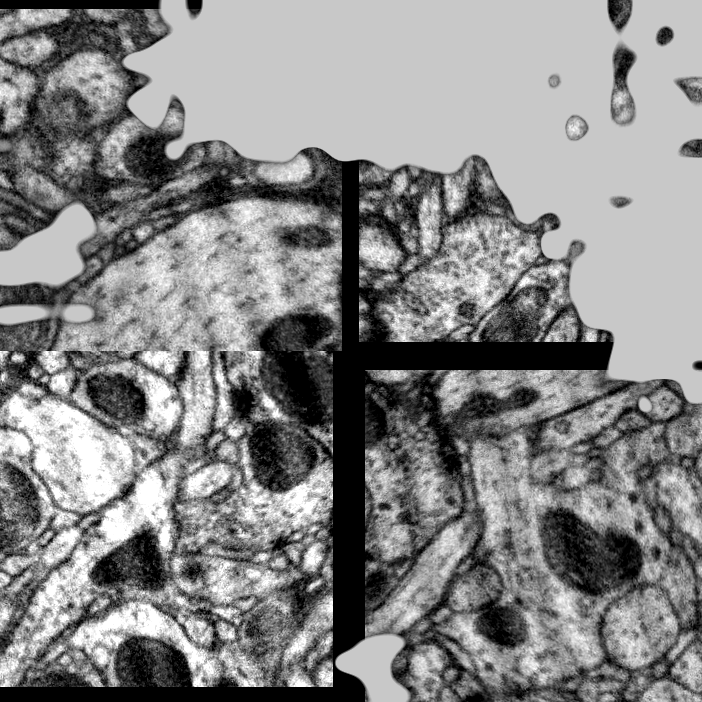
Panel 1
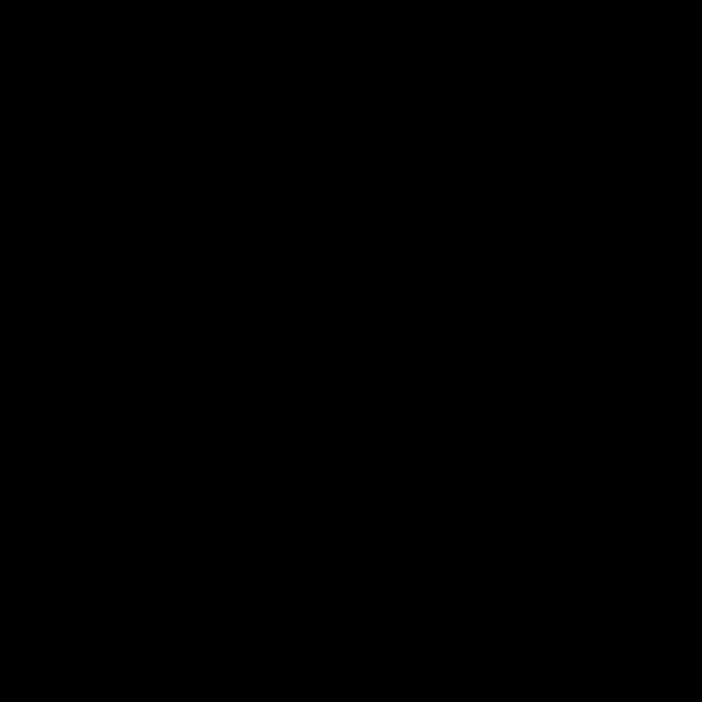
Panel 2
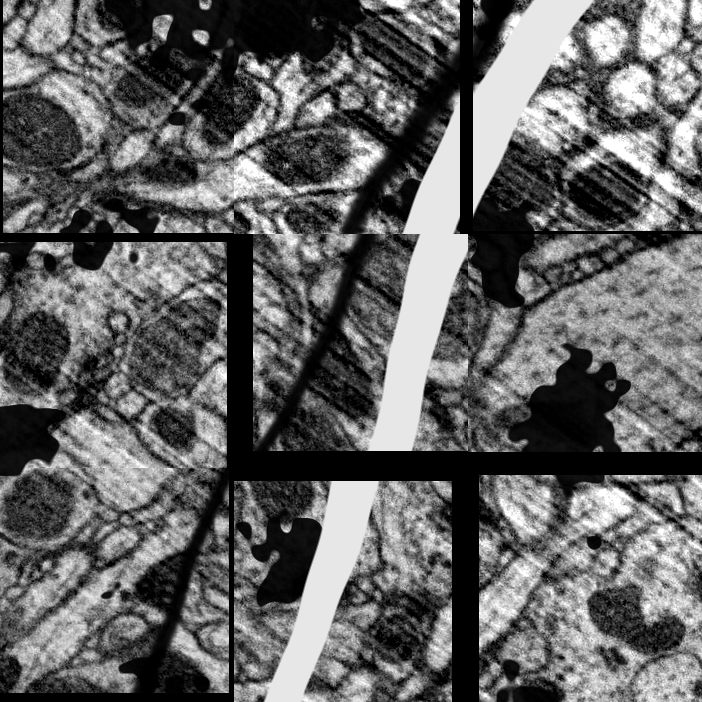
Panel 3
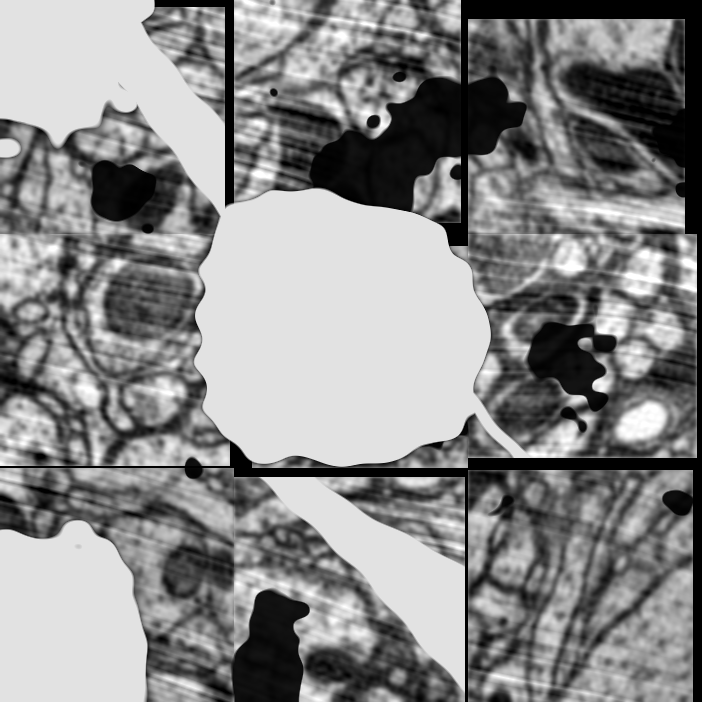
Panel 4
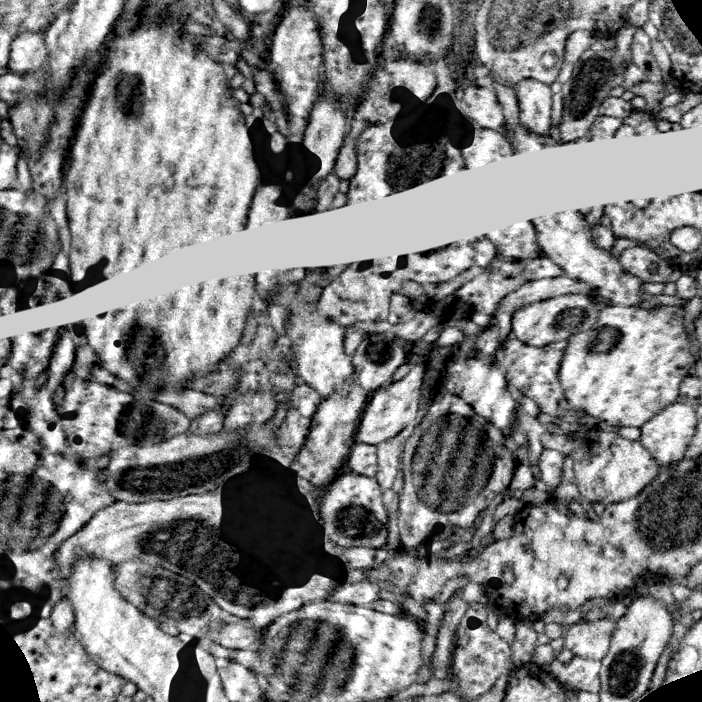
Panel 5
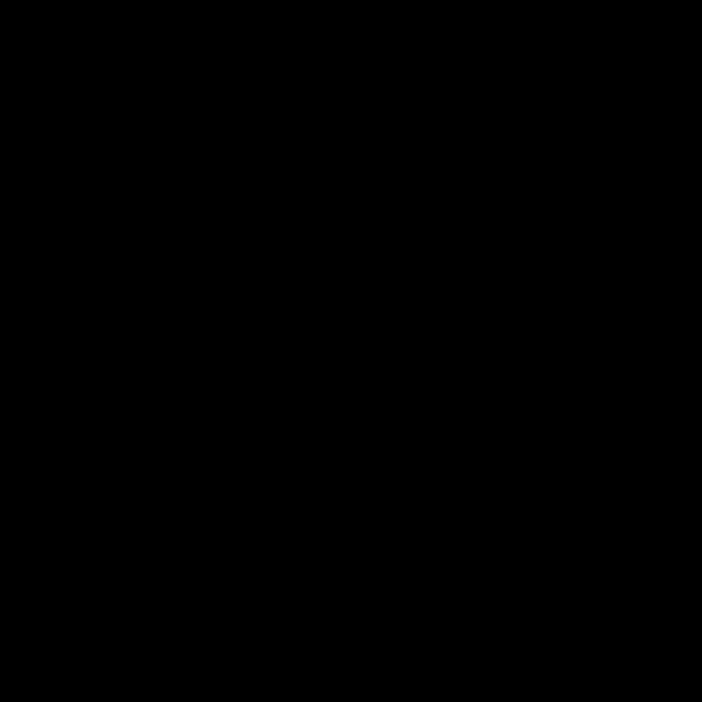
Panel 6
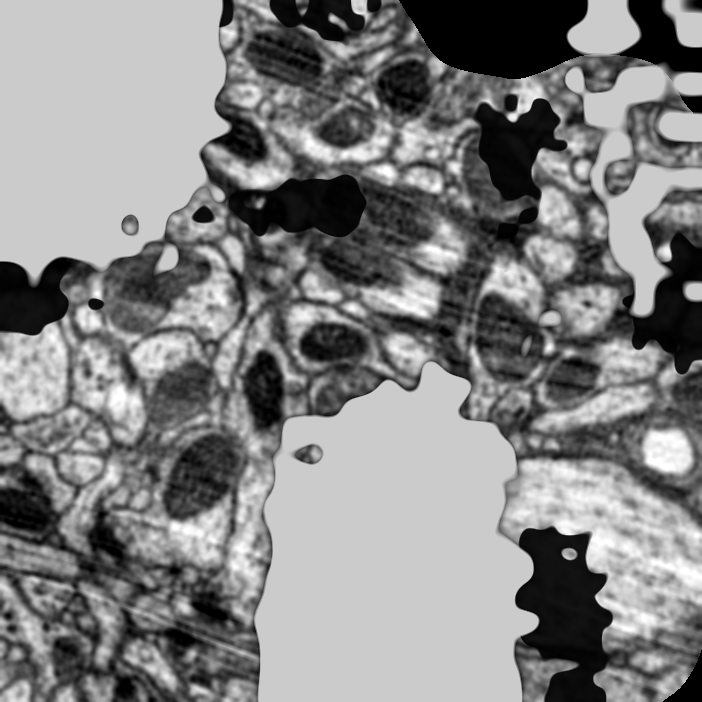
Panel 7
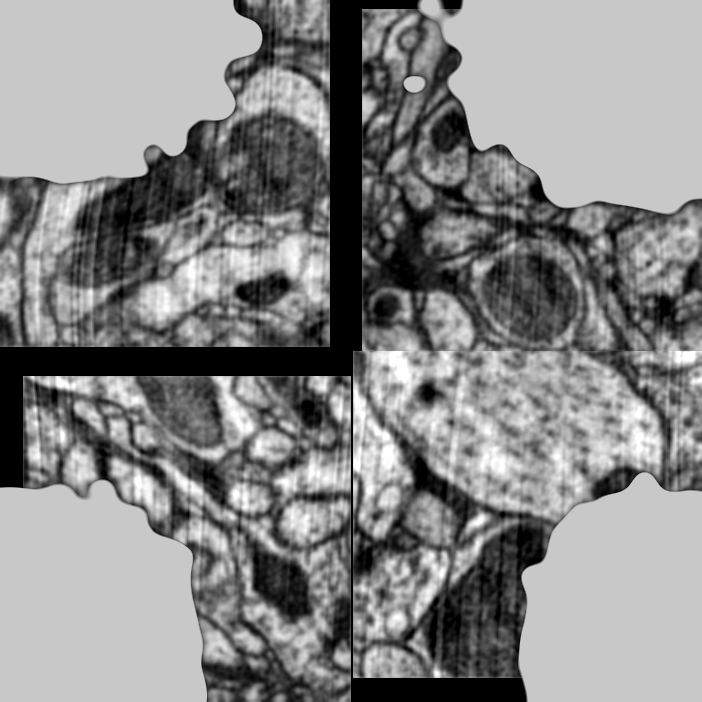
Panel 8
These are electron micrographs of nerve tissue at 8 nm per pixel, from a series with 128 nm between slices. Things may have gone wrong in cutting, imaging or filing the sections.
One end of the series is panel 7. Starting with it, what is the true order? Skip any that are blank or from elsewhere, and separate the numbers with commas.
7, 3, 1, 8, 5, 4

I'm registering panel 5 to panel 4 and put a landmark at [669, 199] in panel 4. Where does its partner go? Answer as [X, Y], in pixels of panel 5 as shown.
[120, 588]

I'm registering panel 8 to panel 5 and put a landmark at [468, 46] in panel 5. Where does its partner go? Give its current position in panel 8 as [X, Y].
[201, 478]

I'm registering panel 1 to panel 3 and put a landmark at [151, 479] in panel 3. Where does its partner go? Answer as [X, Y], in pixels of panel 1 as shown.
[97, 470]

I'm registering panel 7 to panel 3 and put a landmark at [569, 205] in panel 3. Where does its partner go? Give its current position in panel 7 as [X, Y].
[533, 382]

